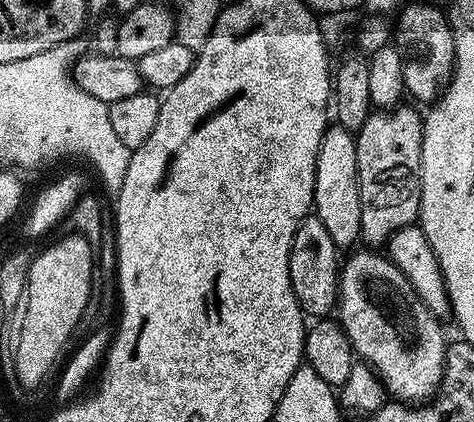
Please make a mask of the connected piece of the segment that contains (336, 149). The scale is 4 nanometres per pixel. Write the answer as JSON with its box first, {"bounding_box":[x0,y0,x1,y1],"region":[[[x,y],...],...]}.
{"bounding_box":[313,125,363,249],"region":[[[331,125],[321,137],[321,149],[317,153],[315,166],[313,214],[321,221],[321,225],[325,225],[336,247],[351,249],[360,242],[363,230],[361,229],[361,193],[357,181],[357,145],[355,135],[349,128]]]}

